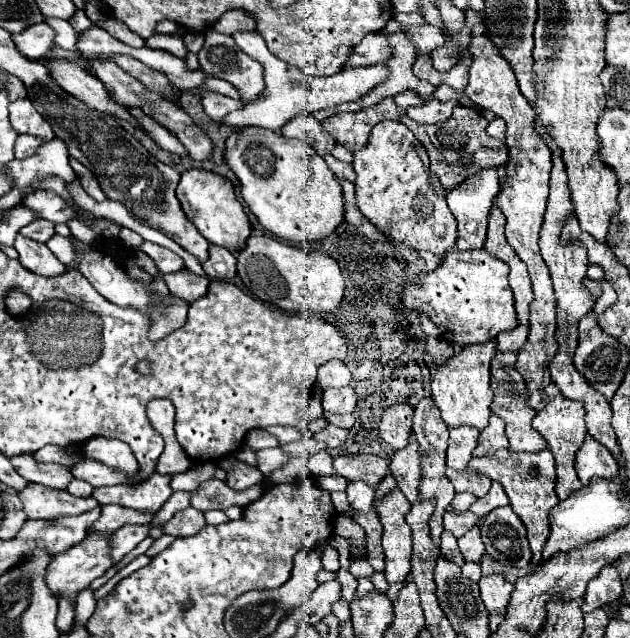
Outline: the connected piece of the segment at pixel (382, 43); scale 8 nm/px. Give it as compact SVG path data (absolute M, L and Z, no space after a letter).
M377 32L377 34L367 34L367 38L351 50L347 62L383 62L390 55L387 36L383 32Z

